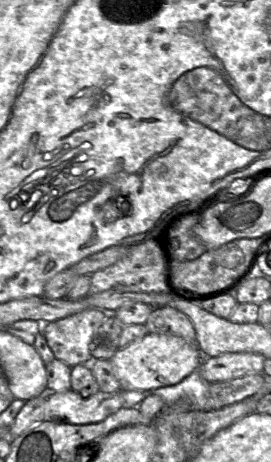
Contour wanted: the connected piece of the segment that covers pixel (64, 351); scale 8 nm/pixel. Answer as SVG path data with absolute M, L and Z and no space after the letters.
M89 308L42 326L42 334L57 360L70 367L90 364L89 345L108 313Z

